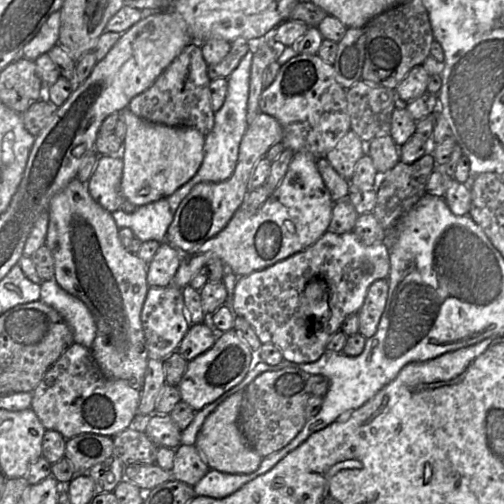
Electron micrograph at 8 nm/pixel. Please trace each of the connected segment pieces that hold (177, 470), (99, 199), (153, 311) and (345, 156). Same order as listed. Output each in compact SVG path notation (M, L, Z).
M179 445L175 450L172 478L188 485L197 484L209 471L195 445Z
M99 155L86 183L92 198L109 212L120 209L125 198L121 192L123 160L119 155Z
M174 285L150 287L141 311L141 322L149 357L164 361L177 351L191 325L186 313L182 289Z
M348 131L325 156L336 172L350 181L357 161L367 153L366 144L353 131Z

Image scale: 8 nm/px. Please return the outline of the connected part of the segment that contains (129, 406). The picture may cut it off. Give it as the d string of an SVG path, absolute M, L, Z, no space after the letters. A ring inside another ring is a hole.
M73 343L32 391L31 408L46 430L57 431L67 440L83 433L114 437L134 425L140 398L141 389L105 376L91 349Z

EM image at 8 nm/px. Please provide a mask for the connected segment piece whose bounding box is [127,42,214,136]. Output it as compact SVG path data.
M197 42L187 45L147 90L131 99L127 109L146 121L172 127L193 127L206 136L214 126L214 112L211 109L208 64L200 45Z

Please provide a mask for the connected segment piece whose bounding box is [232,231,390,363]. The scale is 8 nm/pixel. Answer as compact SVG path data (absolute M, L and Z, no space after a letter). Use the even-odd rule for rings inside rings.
M326 231L313 245L307 249L291 255L264 269L238 277L232 300L232 311L236 316L243 317L254 329L262 344L277 346L284 359L296 363L311 363L318 360L321 352L321 334L329 339L341 329L345 318L357 313L362 307L368 289L373 282L387 279L390 272L389 249L386 244L365 245L354 232L335 234ZM313 278L323 279L328 286L329 314L323 314L321 321L315 321L315 316L310 313L310 305L304 296L305 286Z

